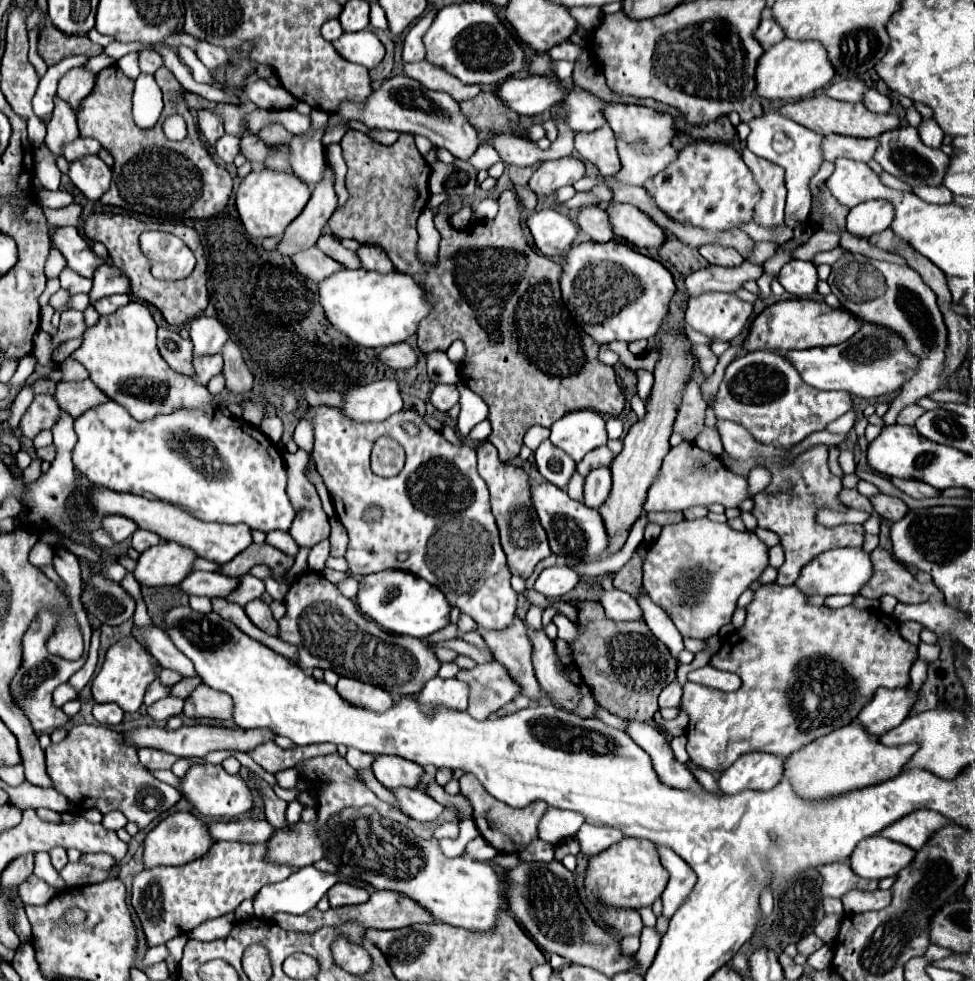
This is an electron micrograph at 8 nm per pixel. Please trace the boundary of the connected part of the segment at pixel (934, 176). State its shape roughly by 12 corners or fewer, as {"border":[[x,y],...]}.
{"border":[[914,126],[884,132],[876,162],[908,186],[942,186],[950,156]]}

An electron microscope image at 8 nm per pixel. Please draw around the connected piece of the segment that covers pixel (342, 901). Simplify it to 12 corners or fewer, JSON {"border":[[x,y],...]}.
{"border":[[338,882],[328,892],[332,908],[362,904],[368,892],[360,886]]}

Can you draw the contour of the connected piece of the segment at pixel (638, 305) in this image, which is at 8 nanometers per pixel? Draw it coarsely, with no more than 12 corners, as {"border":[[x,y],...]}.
{"border":[[616,238],[572,244],[560,290],[598,344],[652,338],[676,286]]}

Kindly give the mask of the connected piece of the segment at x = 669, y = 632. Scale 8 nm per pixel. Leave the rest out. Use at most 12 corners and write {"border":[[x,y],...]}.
{"border":[[646,592],[638,596],[648,628],[670,648],[684,648],[680,632]]}

